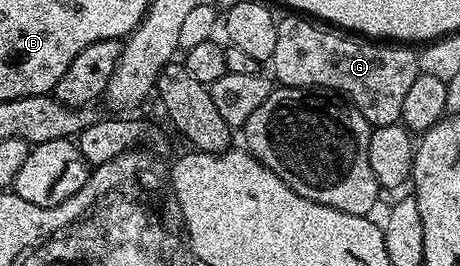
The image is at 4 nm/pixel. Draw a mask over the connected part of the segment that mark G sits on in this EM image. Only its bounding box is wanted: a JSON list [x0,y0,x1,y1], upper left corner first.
[270,16,421,128]

